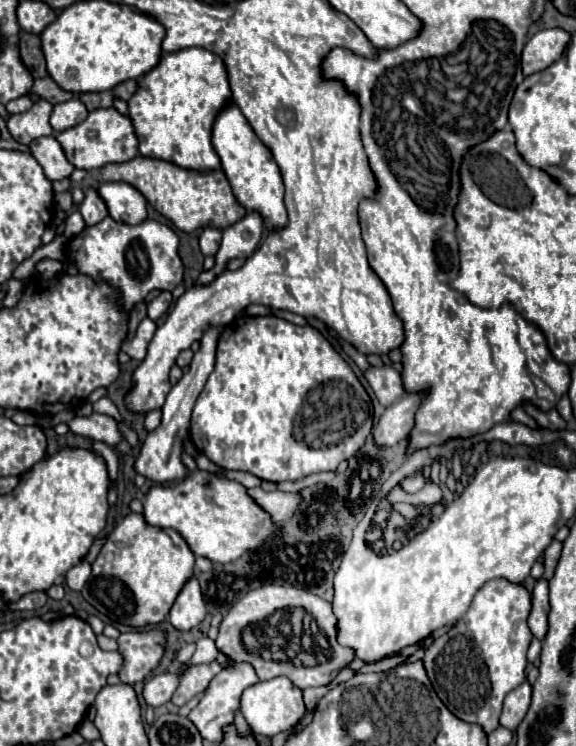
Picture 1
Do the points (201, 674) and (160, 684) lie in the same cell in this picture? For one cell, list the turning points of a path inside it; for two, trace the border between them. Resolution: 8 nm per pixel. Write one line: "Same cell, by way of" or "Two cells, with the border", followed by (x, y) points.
Two cells, with the border (171, 704), (171, 699), (173, 698), (173, 695), (175, 694), (175, 691), (177, 690), (177, 687), (179, 687), (180, 683), (179, 671)

